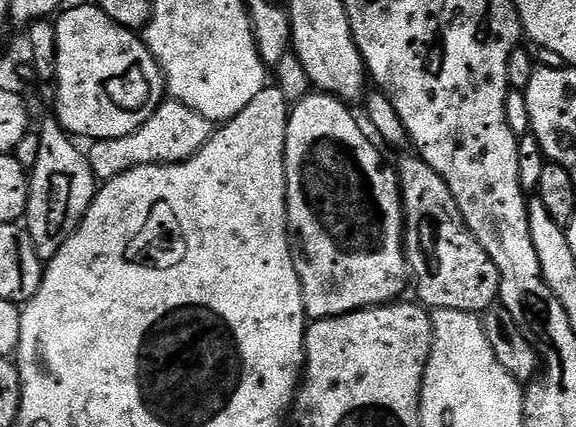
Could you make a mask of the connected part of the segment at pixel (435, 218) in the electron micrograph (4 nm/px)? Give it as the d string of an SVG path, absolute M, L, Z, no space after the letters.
M420 156L405 157L396 162L397 180L401 182L401 209L405 212L405 263L409 266L412 284L417 284L420 304L430 310L446 309L447 311L463 311L464 313L484 314L498 304L499 271L495 263L483 251L469 228L465 225L463 215L447 187L447 183Z

